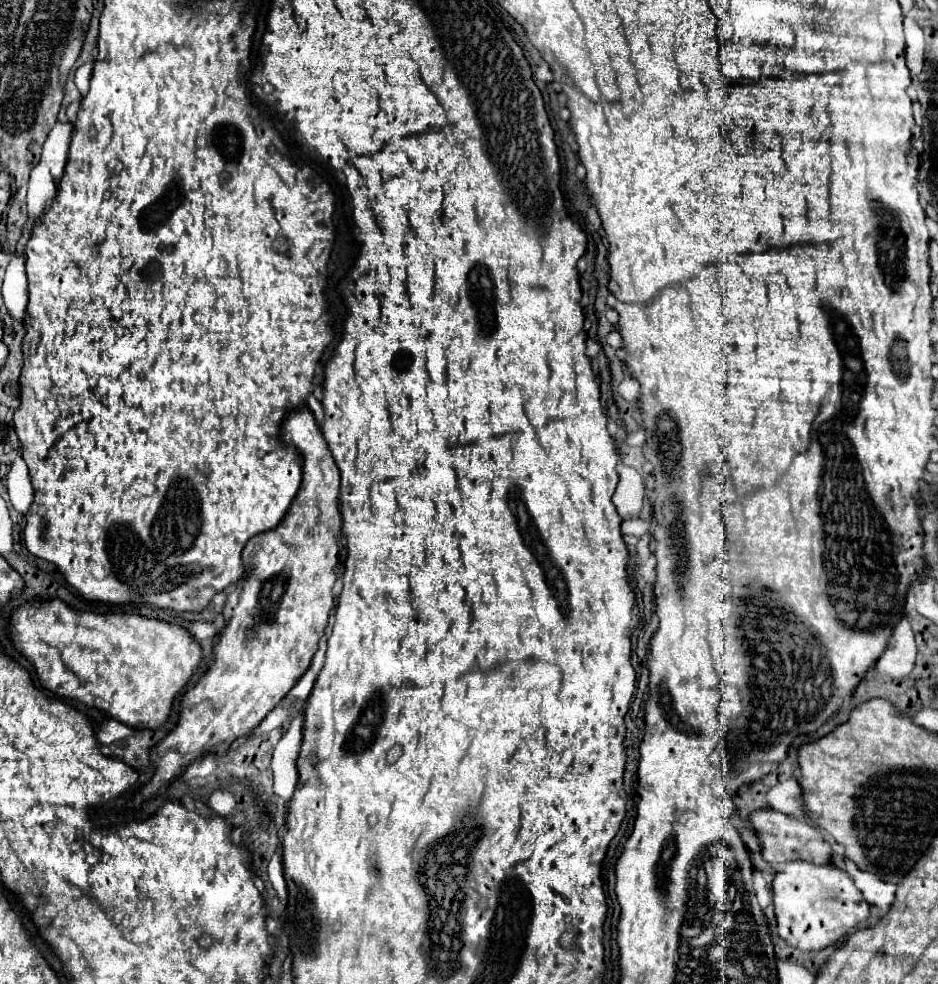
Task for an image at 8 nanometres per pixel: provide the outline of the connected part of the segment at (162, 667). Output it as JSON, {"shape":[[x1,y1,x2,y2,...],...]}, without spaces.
{"shape":[[62,600,18,608,12,614,10,636,16,648,34,664,38,678,48,690,86,706,106,710,112,718,136,730,160,728,168,722,174,698,190,682,202,662,202,648,186,628,138,614,76,612]]}

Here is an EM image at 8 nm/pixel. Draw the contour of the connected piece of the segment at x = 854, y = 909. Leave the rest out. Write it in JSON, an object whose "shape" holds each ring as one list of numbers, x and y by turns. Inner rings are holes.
{"shape":[[792,860,774,876,772,894,778,934,788,946,798,950,824,950,870,916,870,904,862,898,854,880,846,870,834,864,818,866,804,860]]}

